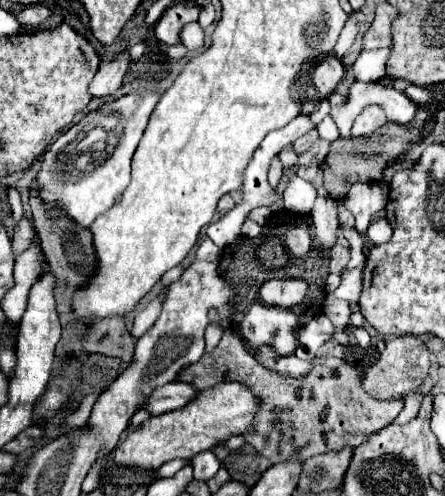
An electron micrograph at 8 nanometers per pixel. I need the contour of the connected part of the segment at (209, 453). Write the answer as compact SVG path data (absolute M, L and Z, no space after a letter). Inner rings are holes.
M209 448L205 452L199 452L193 458L193 472L195 472L195 478L199 478L199 480L213 478L219 468L221 468L221 464L219 464L217 456L213 456L213 448Z

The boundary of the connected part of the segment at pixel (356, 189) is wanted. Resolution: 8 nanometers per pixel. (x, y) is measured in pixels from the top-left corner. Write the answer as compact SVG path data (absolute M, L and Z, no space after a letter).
M353 184L349 194L343 198L343 206L355 216L357 232L365 234L369 222L381 214L387 202L387 190L377 184Z

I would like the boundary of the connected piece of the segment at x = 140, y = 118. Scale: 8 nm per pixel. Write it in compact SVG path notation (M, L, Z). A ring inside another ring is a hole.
M153 90L125 94L87 112L81 122L61 132L45 152L43 166L37 174L39 192L47 208L53 208L55 204L65 208L65 212L81 226L89 226L97 216L105 214L129 186L131 158L159 98L161 96Z

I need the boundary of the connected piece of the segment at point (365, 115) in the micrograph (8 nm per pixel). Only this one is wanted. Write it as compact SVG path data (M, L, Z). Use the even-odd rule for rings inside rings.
M373 104L373 106L365 108L365 110L357 116L351 134L353 134L353 136L367 136L367 134L375 132L377 128L381 128L385 122L387 122L385 112L381 112L381 108L377 108L377 106Z

